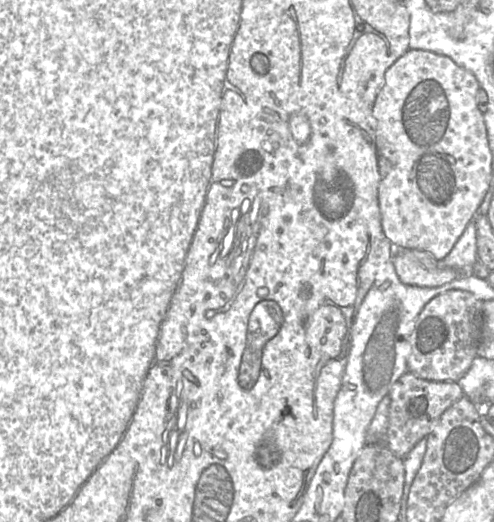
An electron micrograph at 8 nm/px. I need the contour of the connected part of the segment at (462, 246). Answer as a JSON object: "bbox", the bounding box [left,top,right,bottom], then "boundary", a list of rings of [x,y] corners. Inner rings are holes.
{"bbox":[439,222,477,274],"boundary":[[[471,222],[449,254],[442,261],[439,261],[439,265],[453,268],[464,274],[472,274],[471,267],[477,259],[476,226],[474,222]]]}

